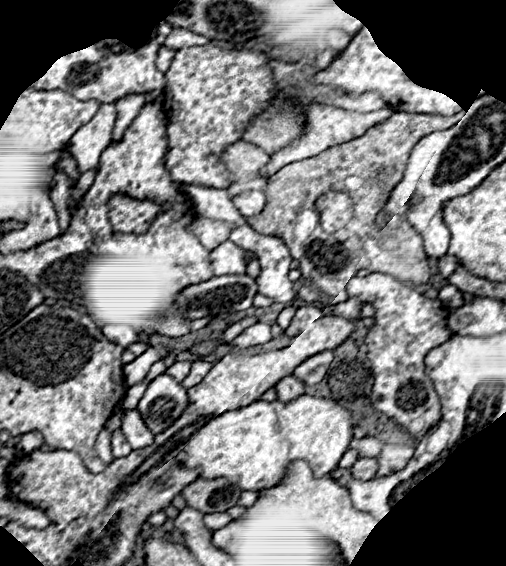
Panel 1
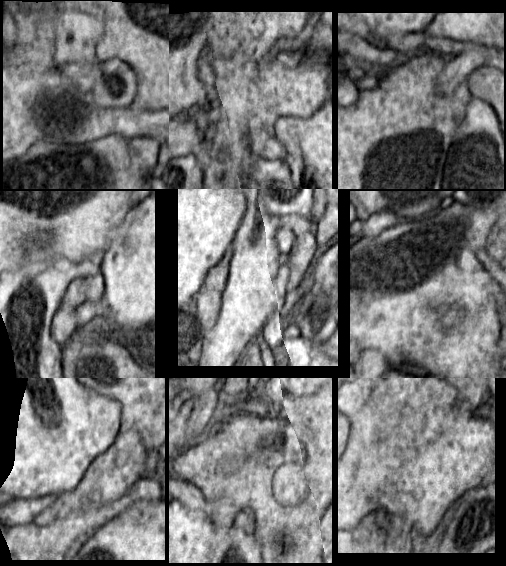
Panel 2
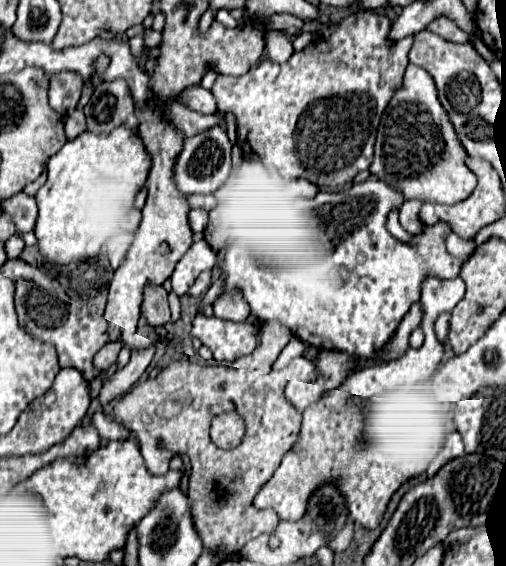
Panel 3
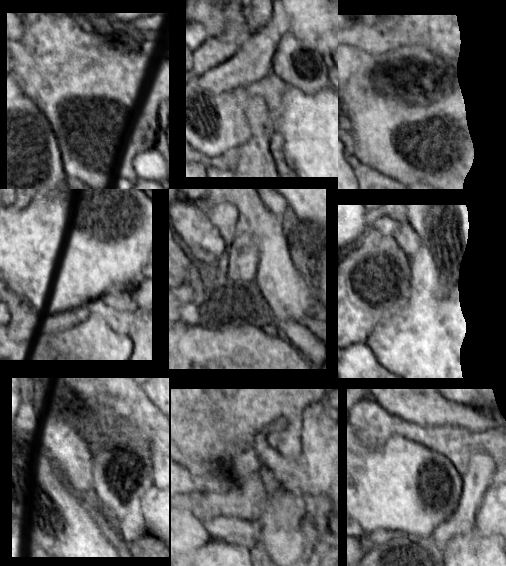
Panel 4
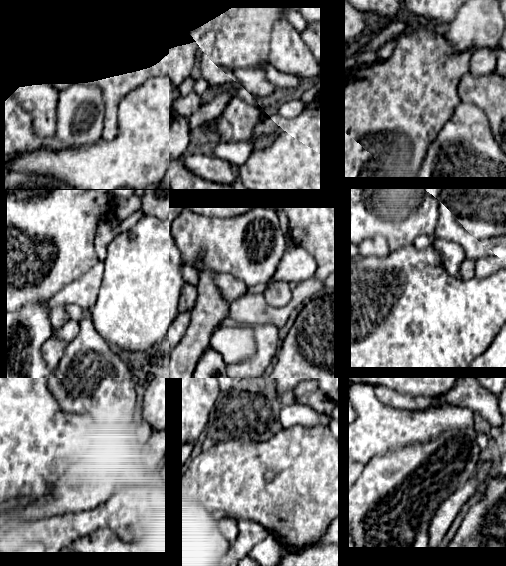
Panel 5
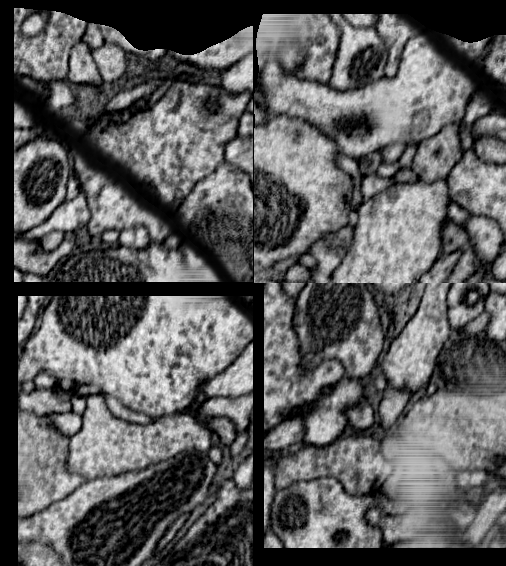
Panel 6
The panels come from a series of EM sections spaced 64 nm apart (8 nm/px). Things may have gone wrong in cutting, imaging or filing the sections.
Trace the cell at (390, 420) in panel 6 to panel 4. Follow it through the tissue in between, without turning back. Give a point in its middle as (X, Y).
(301, 338)

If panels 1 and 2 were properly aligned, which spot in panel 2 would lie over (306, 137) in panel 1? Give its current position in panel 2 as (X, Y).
(350, 482)

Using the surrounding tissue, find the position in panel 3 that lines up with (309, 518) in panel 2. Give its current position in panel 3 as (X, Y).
(244, 467)

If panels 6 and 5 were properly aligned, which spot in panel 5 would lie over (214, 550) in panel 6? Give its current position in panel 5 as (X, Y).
(493, 526)

